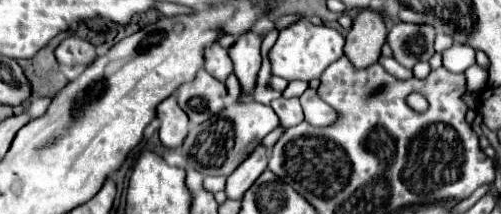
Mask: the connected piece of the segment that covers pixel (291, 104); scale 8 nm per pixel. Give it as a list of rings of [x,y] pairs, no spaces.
[[[277,98],[277,100],[271,102],[271,106],[273,106],[273,110],[277,112],[279,122],[281,122],[285,128],[297,126],[297,124],[301,124],[301,122],[305,120],[299,98]]]

